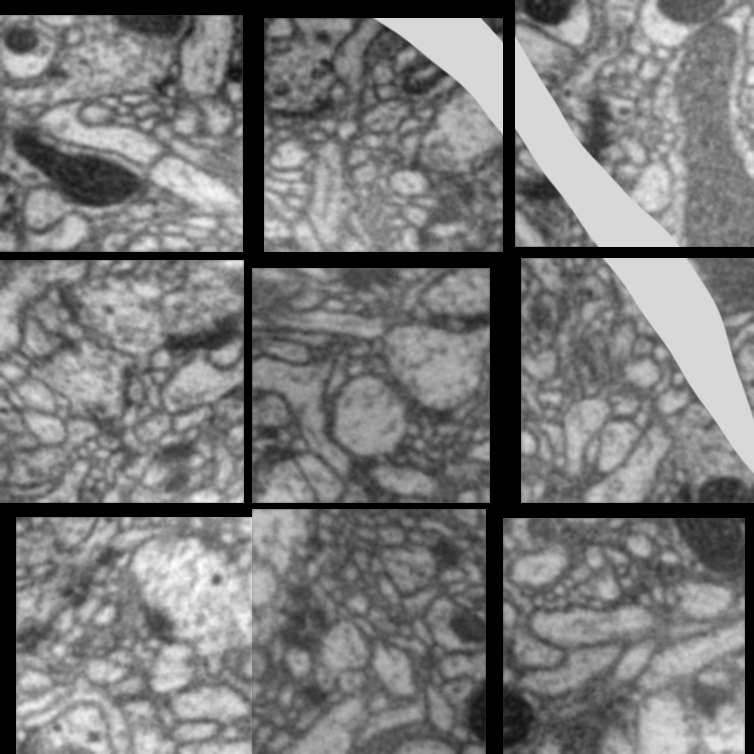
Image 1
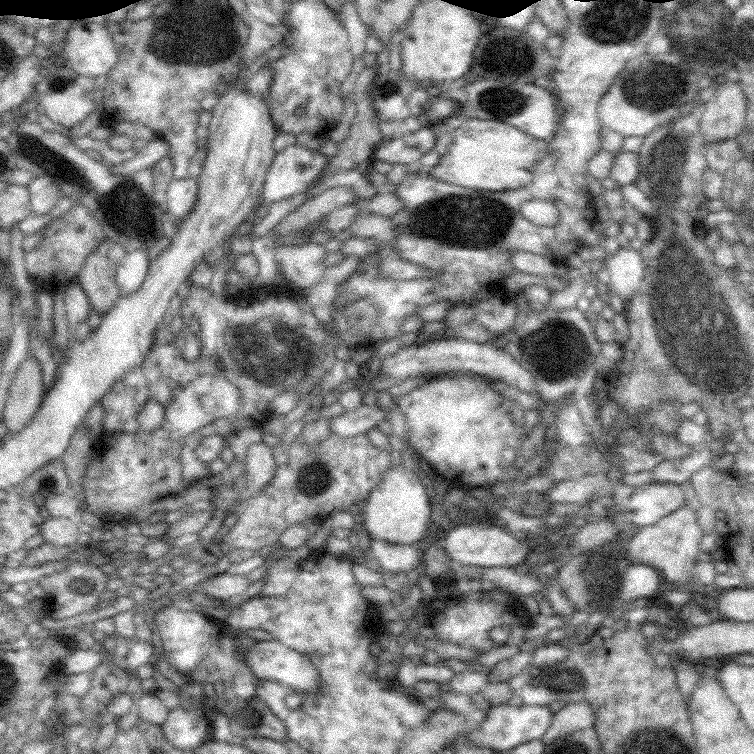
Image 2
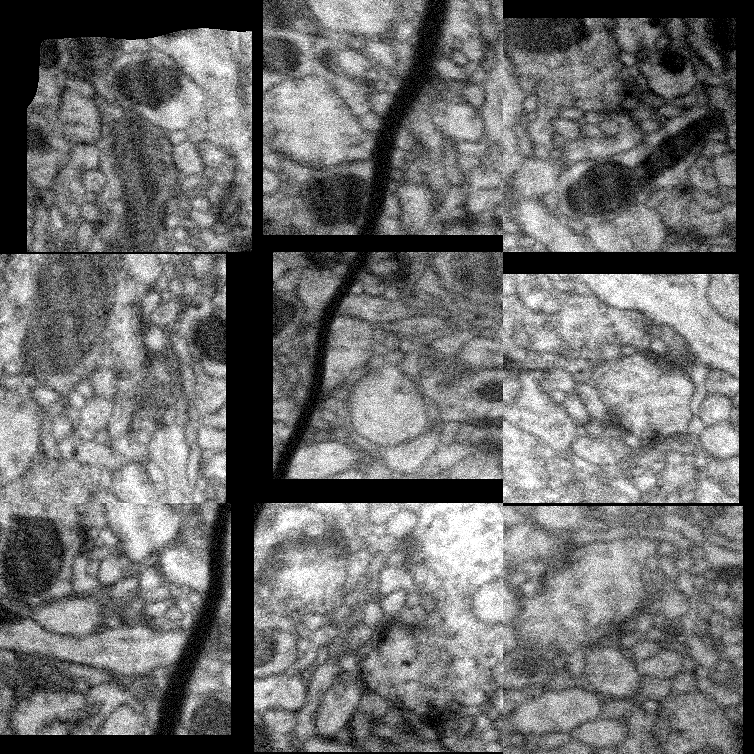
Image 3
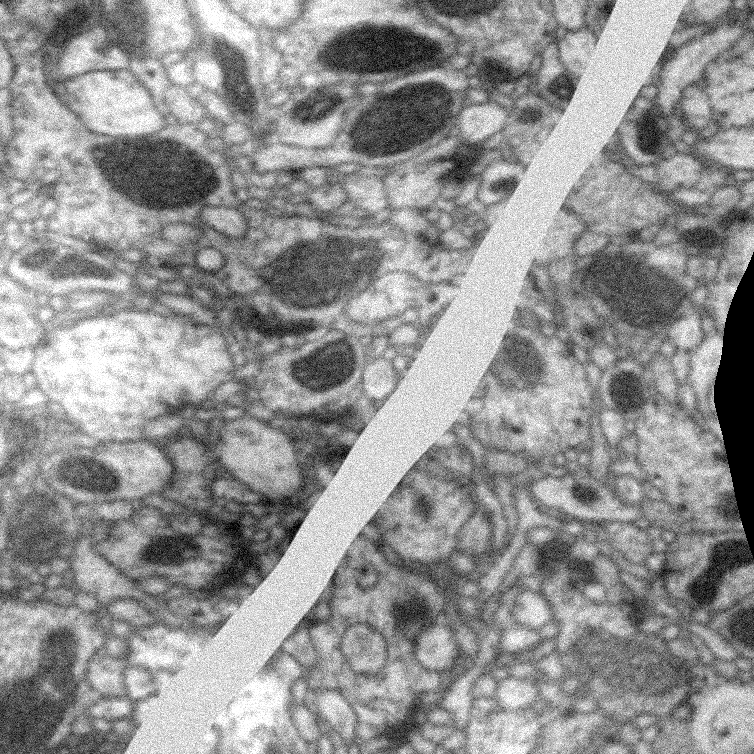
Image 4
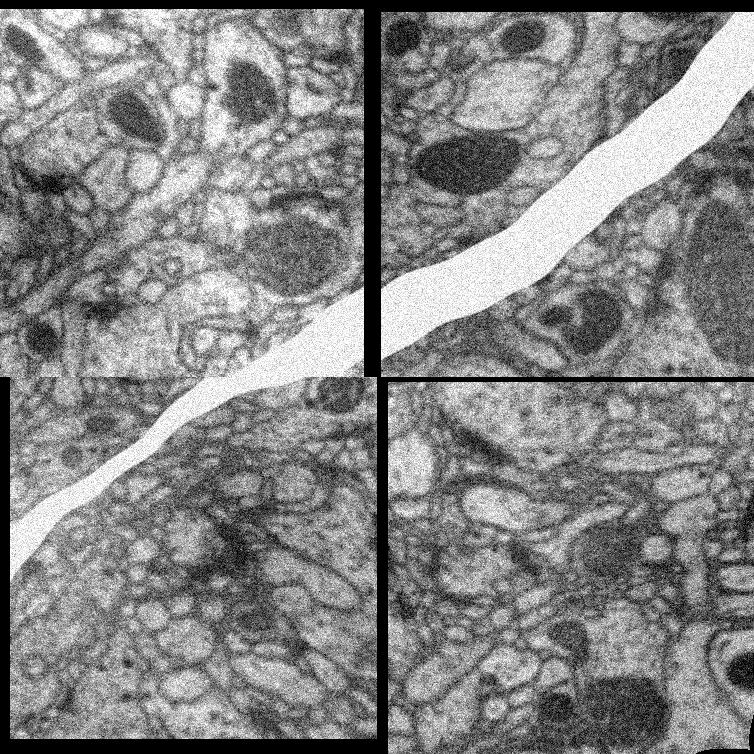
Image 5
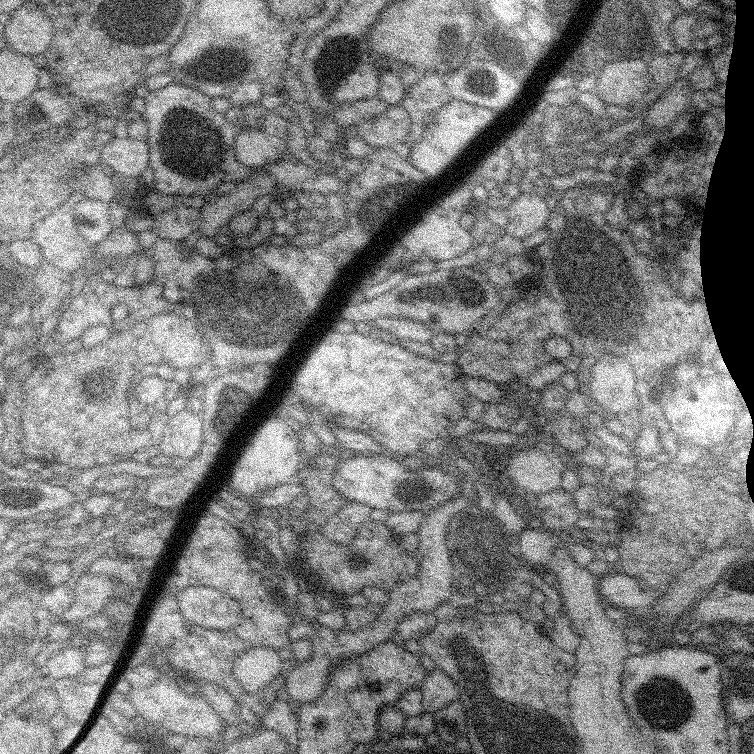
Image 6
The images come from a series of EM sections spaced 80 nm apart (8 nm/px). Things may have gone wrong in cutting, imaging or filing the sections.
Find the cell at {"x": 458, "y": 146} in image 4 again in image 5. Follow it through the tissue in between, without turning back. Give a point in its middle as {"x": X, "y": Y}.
{"x": 231, "y": 176}

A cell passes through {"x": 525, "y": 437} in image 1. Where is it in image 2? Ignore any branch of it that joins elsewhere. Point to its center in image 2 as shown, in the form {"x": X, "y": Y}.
{"x": 573, "y": 492}

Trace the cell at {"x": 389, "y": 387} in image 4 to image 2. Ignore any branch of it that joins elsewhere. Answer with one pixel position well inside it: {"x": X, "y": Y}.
{"x": 259, "y": 456}

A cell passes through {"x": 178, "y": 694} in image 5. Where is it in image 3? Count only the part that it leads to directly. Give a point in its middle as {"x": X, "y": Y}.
{"x": 606, "y": 732}

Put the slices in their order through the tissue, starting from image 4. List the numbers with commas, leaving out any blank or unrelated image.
4, 6, 5, 2, 3, 1

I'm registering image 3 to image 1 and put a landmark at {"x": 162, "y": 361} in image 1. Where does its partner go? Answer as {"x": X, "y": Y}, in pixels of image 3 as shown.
{"x": 570, "y": 383}

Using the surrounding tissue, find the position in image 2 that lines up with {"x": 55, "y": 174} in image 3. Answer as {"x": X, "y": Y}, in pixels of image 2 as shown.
{"x": 749, "y": 178}

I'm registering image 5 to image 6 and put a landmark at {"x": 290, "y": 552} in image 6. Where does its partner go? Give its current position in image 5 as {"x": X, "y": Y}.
{"x": 422, "y": 565}

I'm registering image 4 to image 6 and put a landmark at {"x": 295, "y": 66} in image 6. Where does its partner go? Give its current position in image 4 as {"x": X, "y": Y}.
{"x": 265, "y": 62}

